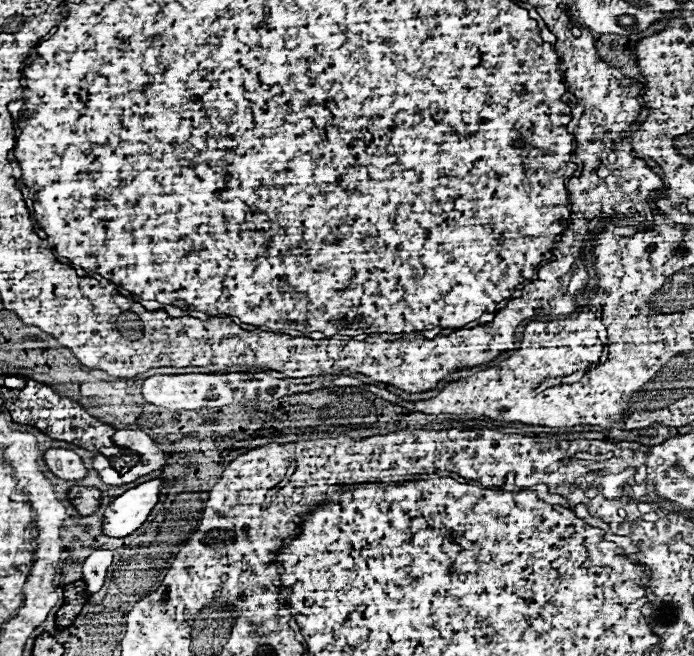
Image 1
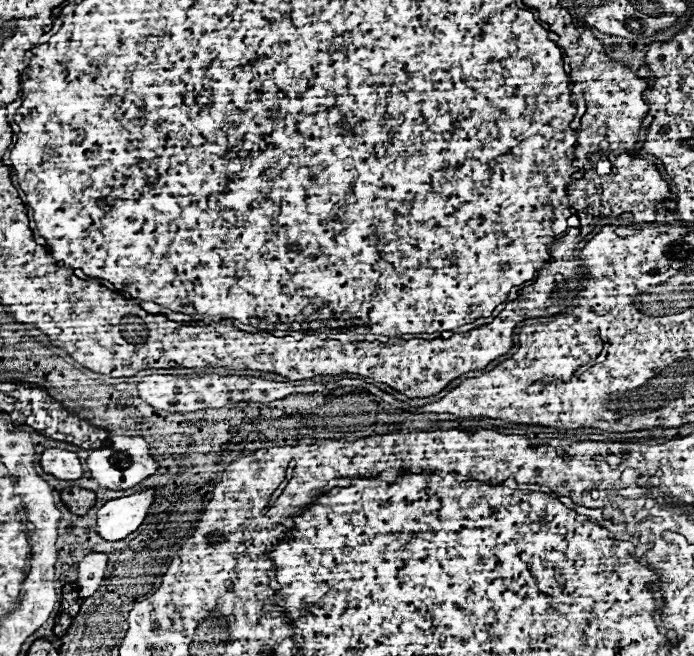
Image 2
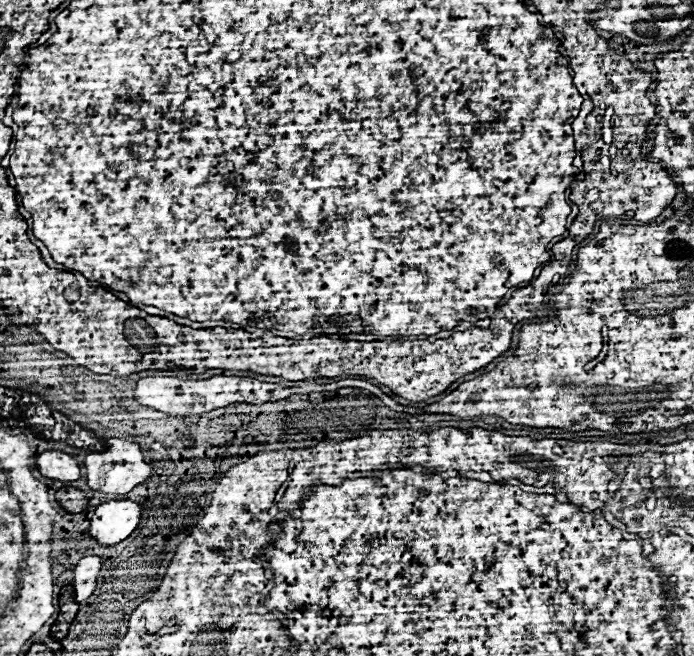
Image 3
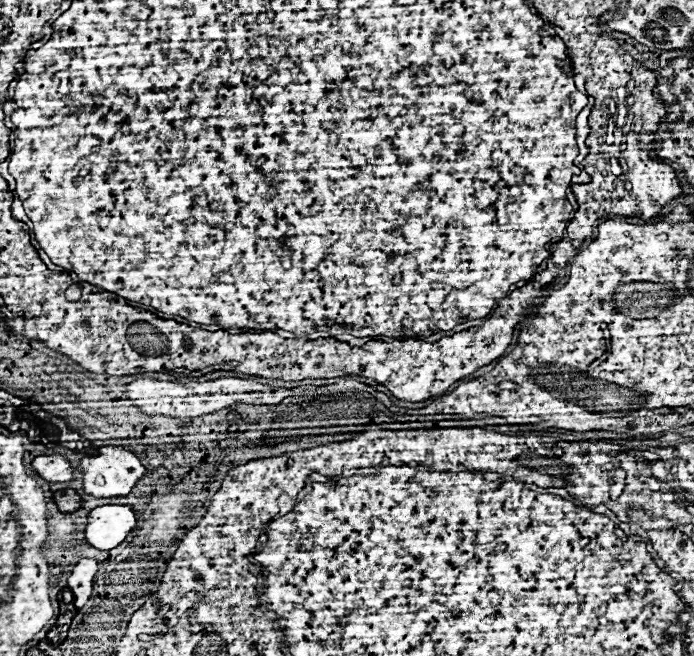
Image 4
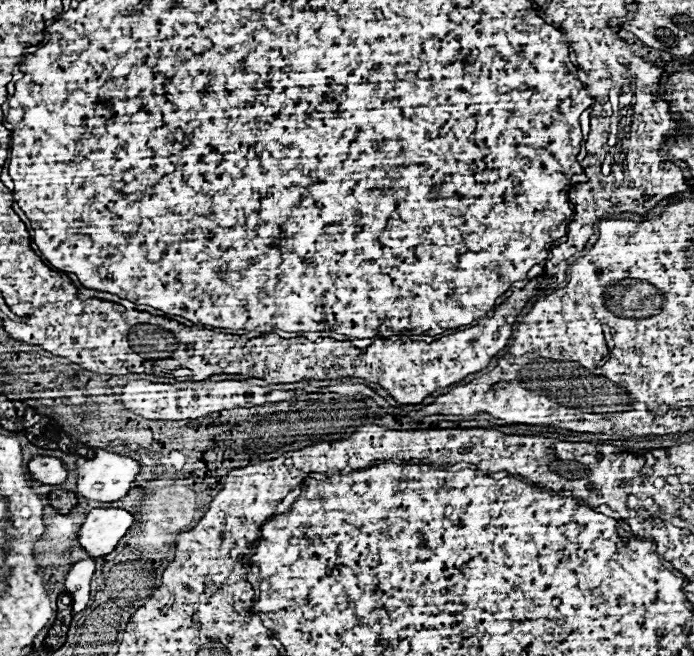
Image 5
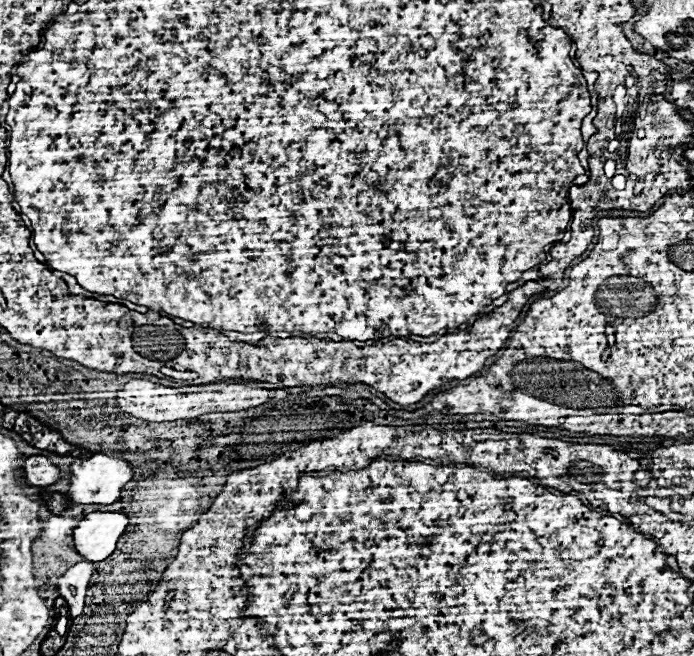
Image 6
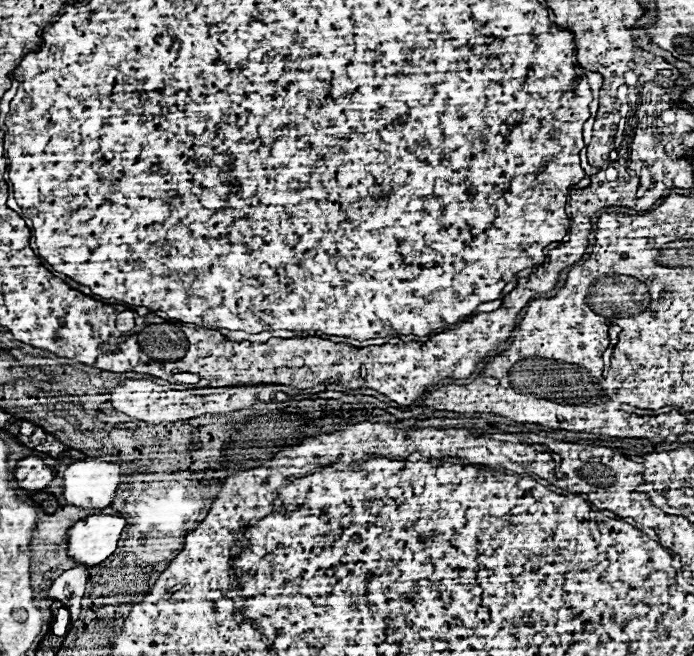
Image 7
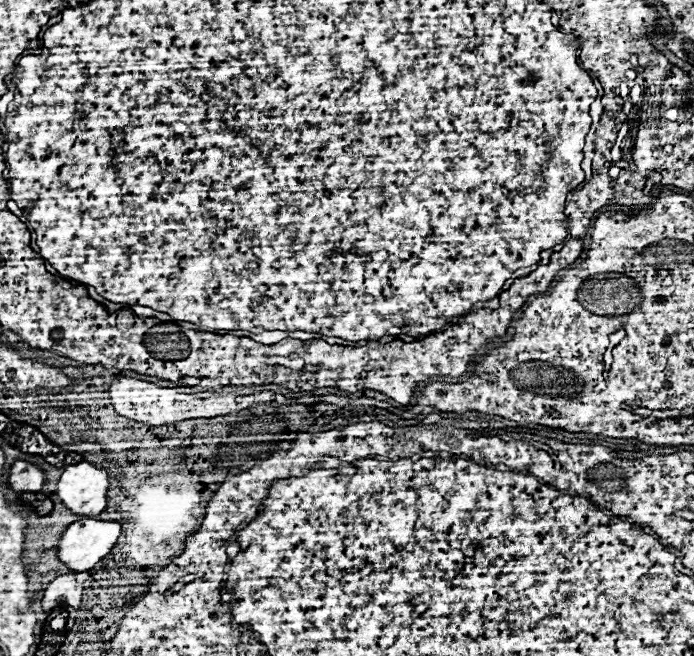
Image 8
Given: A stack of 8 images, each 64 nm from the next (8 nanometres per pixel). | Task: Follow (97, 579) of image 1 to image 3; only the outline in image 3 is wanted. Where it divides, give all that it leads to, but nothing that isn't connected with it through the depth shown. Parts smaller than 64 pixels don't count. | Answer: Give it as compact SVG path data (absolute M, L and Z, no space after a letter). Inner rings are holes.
M84 556L74 568L74 600L82 604L88 596L92 596L96 588L96 578L102 568L102 558L98 556Z

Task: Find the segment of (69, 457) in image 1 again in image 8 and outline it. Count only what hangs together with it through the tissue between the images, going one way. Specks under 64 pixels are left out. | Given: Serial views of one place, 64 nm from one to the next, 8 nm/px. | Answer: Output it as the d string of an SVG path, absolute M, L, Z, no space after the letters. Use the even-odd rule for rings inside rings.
M16 460L10 468L8 486L14 492L40 492L44 484L44 472L24 460Z

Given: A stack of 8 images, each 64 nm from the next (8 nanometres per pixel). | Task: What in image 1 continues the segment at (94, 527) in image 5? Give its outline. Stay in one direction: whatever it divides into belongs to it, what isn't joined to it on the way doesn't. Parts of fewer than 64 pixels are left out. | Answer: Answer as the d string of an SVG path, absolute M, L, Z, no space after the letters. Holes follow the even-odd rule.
M150 480L114 498L104 510L102 532L110 538L124 538L138 530L158 502L162 486L162 480Z

